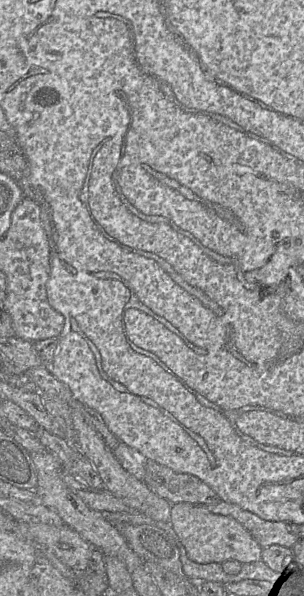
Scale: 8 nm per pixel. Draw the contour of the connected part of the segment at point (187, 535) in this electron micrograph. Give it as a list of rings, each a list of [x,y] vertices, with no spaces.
[[[177,503],[171,507],[170,524],[184,546],[187,557],[199,564],[236,560],[241,564],[261,559],[262,547],[234,518],[209,512],[201,505]]]

